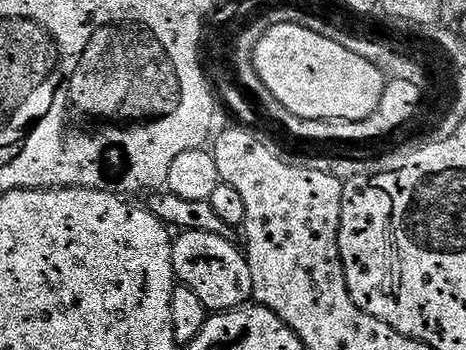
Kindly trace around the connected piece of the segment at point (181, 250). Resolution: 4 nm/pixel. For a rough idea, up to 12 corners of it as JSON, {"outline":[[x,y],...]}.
{"outline":[[181,231],[172,265],[209,313],[252,300],[228,236]]}

